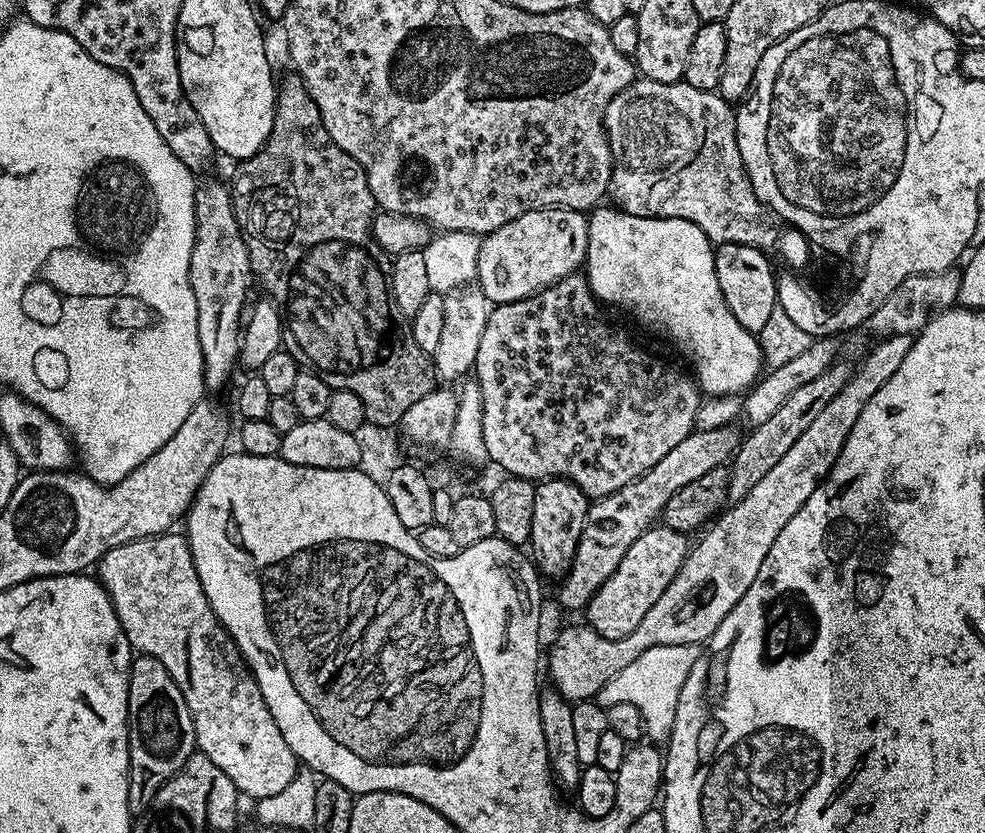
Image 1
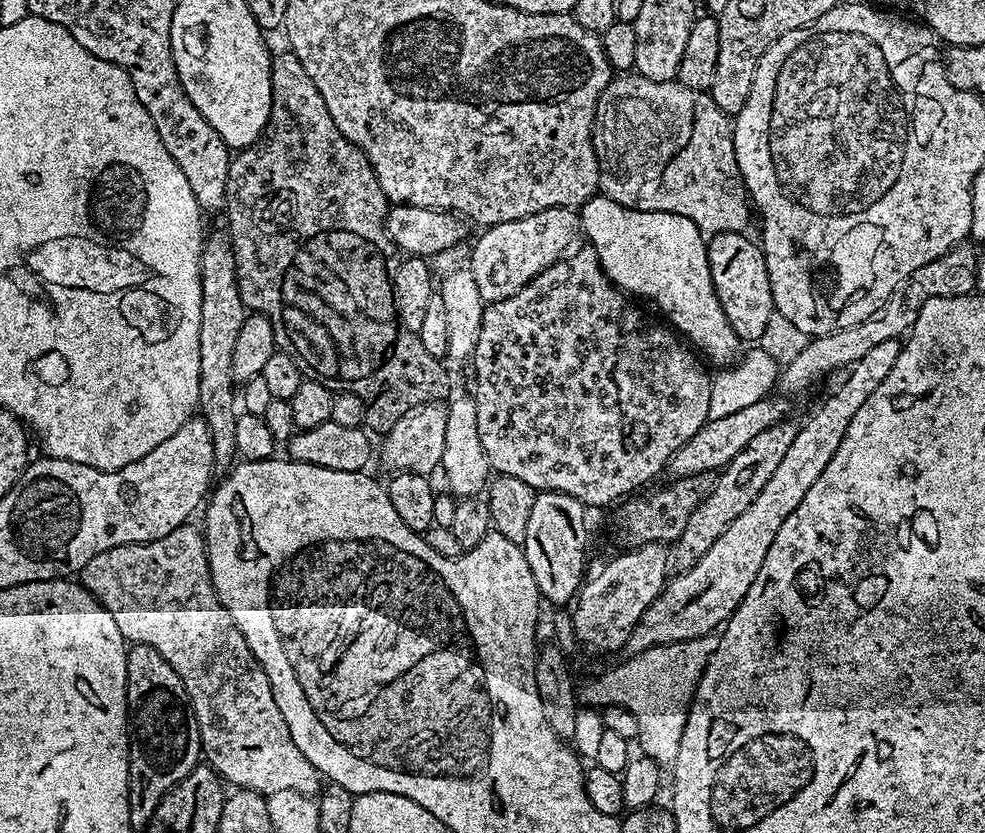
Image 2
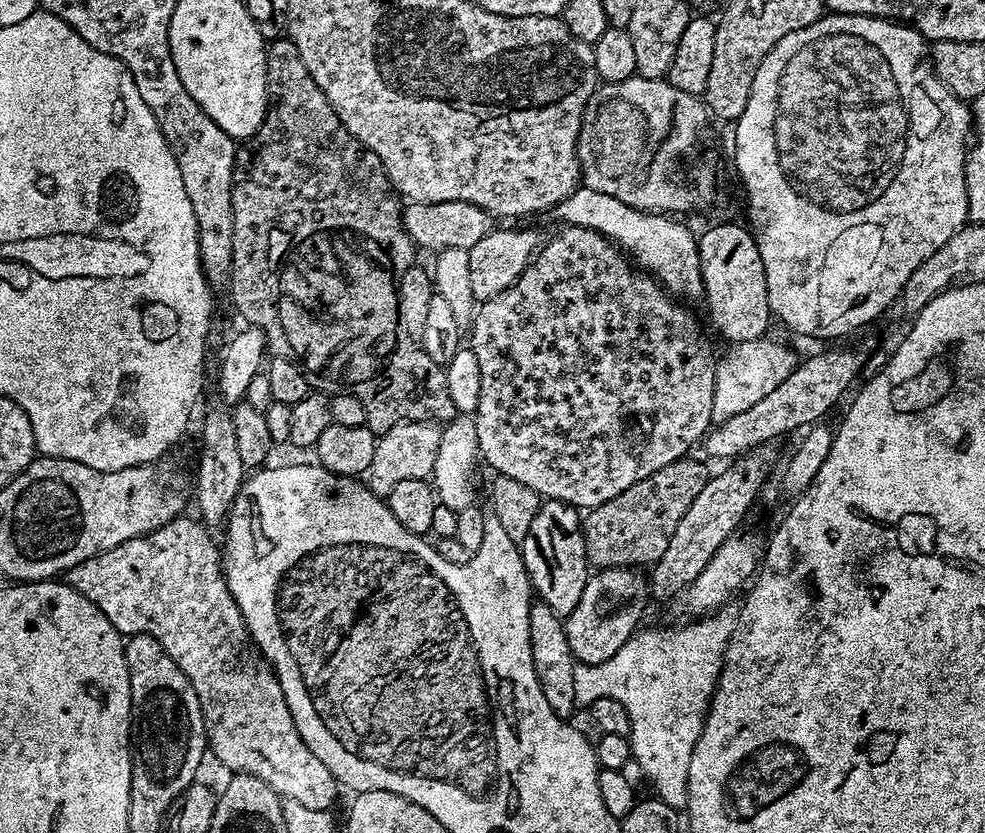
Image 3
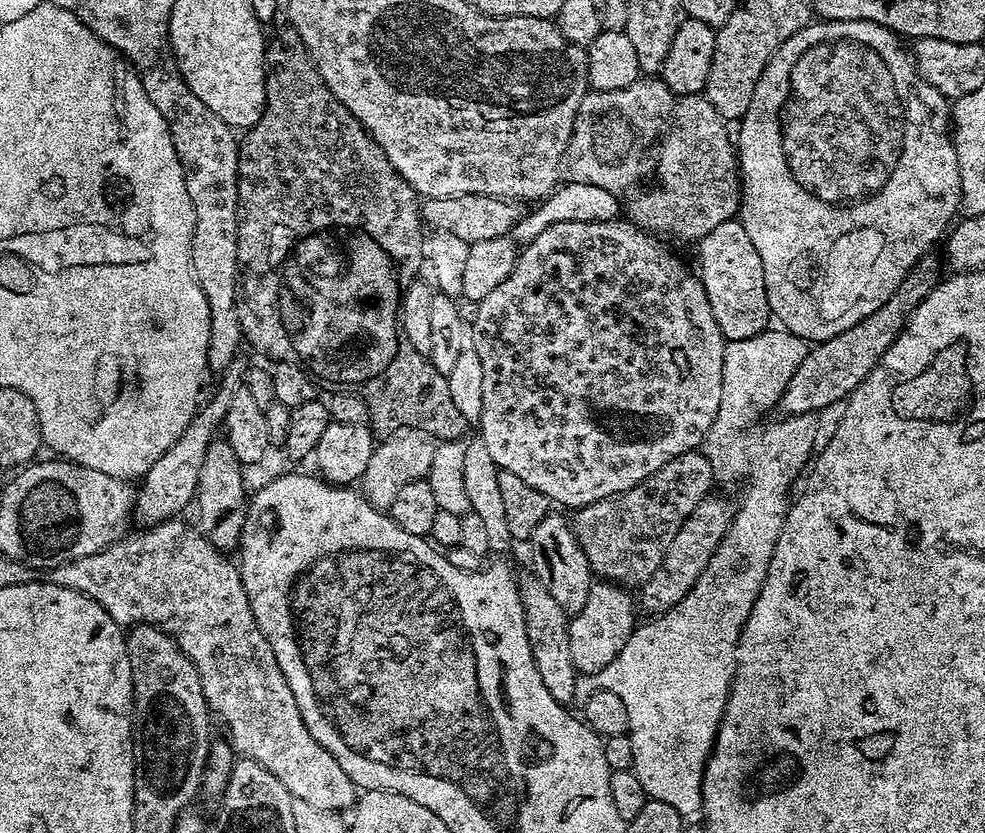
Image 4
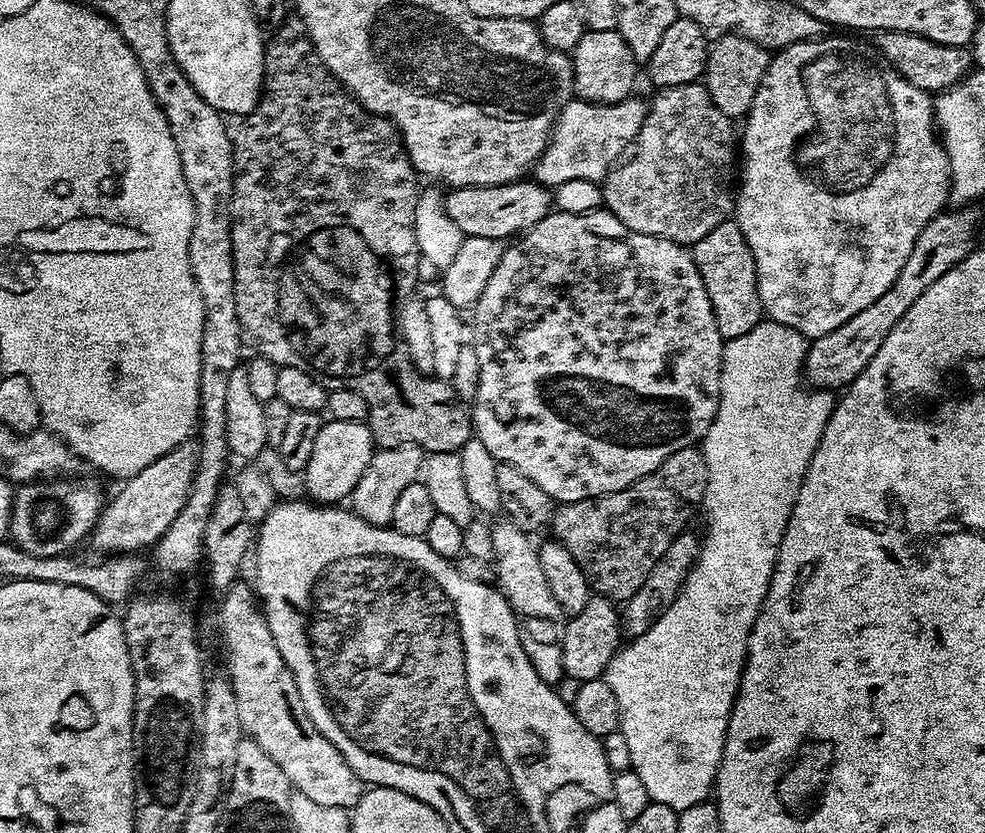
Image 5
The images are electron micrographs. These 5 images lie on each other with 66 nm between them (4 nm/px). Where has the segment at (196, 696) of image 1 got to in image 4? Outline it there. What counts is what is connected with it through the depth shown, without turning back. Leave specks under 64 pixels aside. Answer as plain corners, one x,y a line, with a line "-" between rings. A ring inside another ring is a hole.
173,518
138,530
140,532
133,536
125,535
98,554
86,554
86,558
47,569
47,583
86,594
86,598
98,602
98,606
102,606
102,610
106,610
106,614
122,626
152,624
155,628
161,628
176,641
190,662
194,662
208,711
224,723
228,731
226,739
233,753
266,766
266,770
270,770
274,778
286,786
293,800
307,802
318,810
347,813
358,799
356,783
346,774
346,770
342,770
342,766
338,766
334,754
330,754
330,750
323,748
312,737
310,730
306,730
294,690
290,690
290,682
286,682
278,666
278,658
274,658
274,650
270,642
266,642
266,634
262,634
254,618
254,610
250,610
250,598
244,583
240,581
239,567
233,561
231,564
229,557
214,547
203,532
193,525
192,529
190,525
183,524
182,520

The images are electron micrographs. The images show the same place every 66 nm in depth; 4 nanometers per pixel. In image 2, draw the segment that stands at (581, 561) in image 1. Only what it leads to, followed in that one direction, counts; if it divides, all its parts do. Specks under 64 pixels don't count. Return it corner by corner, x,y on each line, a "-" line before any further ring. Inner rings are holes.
772,399
759,400
754,402
754,406
742,406
742,410
734,410
734,414
729,414
726,418
709,418
700,427
698,434
694,434
694,438
687,440
672,455
667,471
672,472
673,477
679,478
723,470
739,452
750,446
750,438
754,438
754,434
762,434
762,430
770,430
770,426
774,426
789,415
786,401

